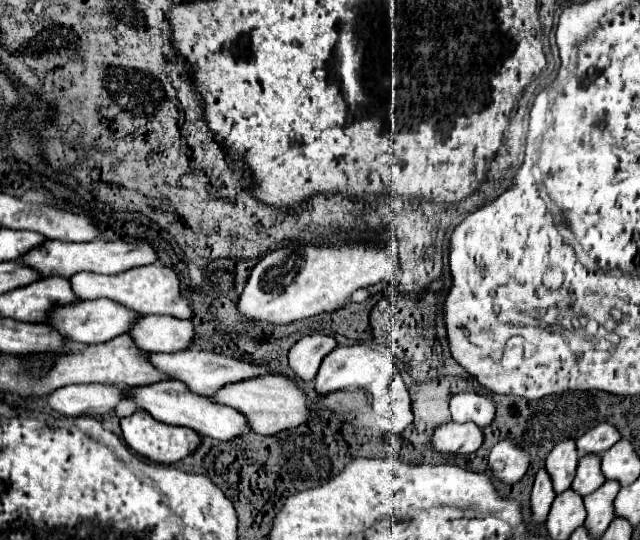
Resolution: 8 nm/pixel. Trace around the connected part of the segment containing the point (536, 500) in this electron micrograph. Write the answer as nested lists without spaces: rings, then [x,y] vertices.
[[[540,469],[536,473],[536,481],[534,481],[534,489],[532,489],[532,519],[534,519],[534,523],[546,521],[554,497],[556,497],[556,491],[552,487],[552,479],[546,469]]]

